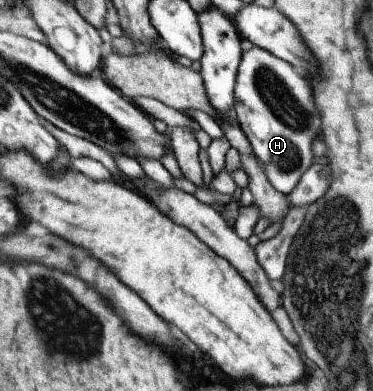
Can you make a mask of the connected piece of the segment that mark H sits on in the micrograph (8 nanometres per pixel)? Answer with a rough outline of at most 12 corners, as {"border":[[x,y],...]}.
{"border":[[243,53],[237,120],[278,192],[312,168],[322,126],[292,64]]}

